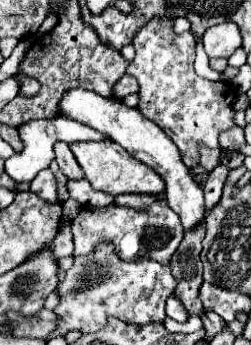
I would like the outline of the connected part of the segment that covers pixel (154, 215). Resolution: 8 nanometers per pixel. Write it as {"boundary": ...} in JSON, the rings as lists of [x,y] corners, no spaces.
{"boundary":[[[167,200],[155,202],[147,214],[127,208],[127,206],[105,206],[105,208],[81,208],[75,220],[71,220],[75,238],[75,256],[93,254],[103,242],[115,246],[115,252],[125,262],[135,262],[135,258],[151,258],[163,266],[169,266],[171,256],[177,252],[183,240],[183,228],[179,216],[167,206]]]}

